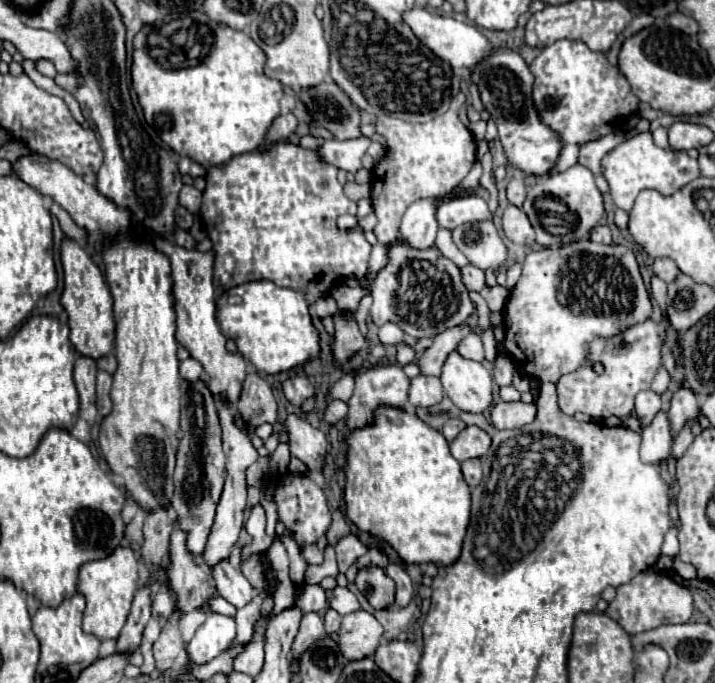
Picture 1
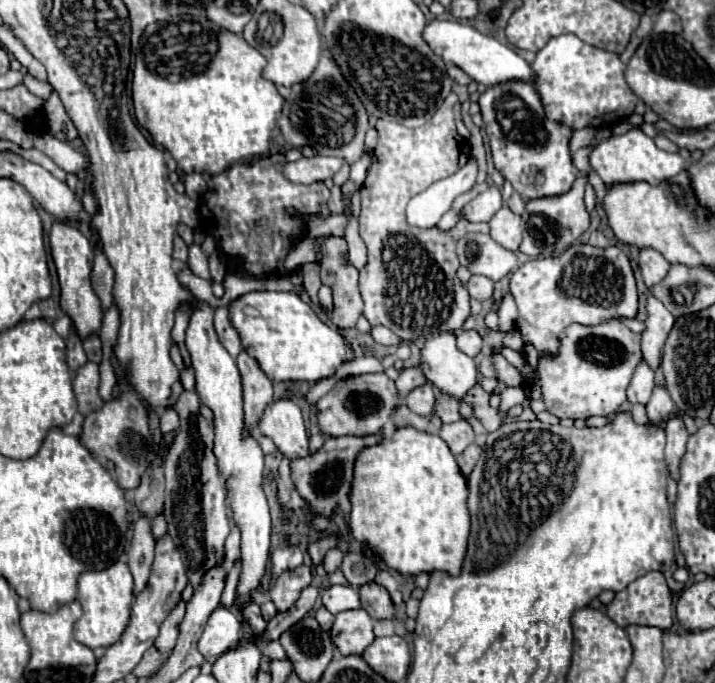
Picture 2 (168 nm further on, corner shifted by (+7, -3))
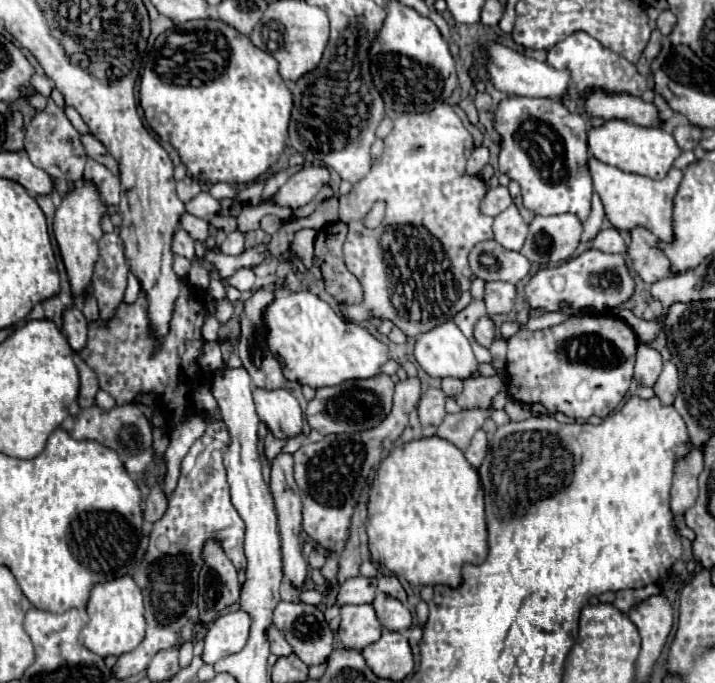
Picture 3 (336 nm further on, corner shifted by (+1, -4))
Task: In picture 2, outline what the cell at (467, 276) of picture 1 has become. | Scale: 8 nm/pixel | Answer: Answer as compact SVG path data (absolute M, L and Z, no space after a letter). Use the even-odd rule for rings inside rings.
M471 276L471 280L465 284L467 292L471 298L483 302L483 300L489 300L493 296L493 288L495 288L495 282L485 278L485 276Z

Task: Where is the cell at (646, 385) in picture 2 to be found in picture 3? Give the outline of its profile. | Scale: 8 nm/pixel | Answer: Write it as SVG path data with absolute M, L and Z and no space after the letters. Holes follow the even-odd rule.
M641 343L637 351L637 363L635 363L635 381L639 385L653 387L655 379L659 377L661 367L663 367L663 361L661 361L659 351Z

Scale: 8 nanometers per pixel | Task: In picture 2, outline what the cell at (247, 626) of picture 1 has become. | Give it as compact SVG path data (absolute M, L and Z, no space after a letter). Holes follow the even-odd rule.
M287 546L287 548L277 548L271 554L271 570L273 578L277 578L283 570L295 568L303 564L303 552L297 546Z

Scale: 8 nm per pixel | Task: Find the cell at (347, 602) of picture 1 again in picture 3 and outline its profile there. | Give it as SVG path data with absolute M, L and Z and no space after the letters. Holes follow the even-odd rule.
M351 577L347 579L337 593L337 605L361 605L361 603L373 603L373 597L377 593L377 579L369 577Z

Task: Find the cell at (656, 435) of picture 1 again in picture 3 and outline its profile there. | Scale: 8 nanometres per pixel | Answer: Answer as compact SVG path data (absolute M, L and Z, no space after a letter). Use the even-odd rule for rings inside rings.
M671 361L663 363L663 371L653 391L655 391L655 397L661 401L661 405L673 405L675 395L679 391L679 379L677 379L677 367Z

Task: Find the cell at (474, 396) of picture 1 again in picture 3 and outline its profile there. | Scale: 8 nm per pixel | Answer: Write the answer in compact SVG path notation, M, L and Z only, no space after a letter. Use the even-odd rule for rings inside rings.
M447 321L431 331L427 331L427 335L421 335L415 343L415 359L421 365L421 369L437 379L445 379L445 377L453 377L453 379L469 379L477 373L477 359L471 351L471 343L467 341L467 337L459 331L459 327L453 321Z

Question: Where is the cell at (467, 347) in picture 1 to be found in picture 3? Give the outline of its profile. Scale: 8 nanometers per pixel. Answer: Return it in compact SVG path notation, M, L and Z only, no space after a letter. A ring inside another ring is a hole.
M489 317L479 319L477 325L475 325L473 335L475 335L475 341L477 341L479 345L489 347L489 345L493 343L493 339L495 339L495 325L493 325L493 321L491 321Z

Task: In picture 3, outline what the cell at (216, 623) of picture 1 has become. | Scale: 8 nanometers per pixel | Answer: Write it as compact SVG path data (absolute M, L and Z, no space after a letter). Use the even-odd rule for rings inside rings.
M229 611L217 617L215 625L209 629L205 637L205 649L203 649L203 661L209 665L215 665L219 659L233 655L243 649L247 643L251 619L245 611Z

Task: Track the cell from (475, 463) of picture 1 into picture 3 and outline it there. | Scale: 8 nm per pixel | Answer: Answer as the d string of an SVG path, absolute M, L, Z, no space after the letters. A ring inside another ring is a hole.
M479 429L475 435L473 435L473 441L469 445L469 449L465 451L465 459L477 469L481 465L481 461L485 459L487 455L487 435L483 429Z

